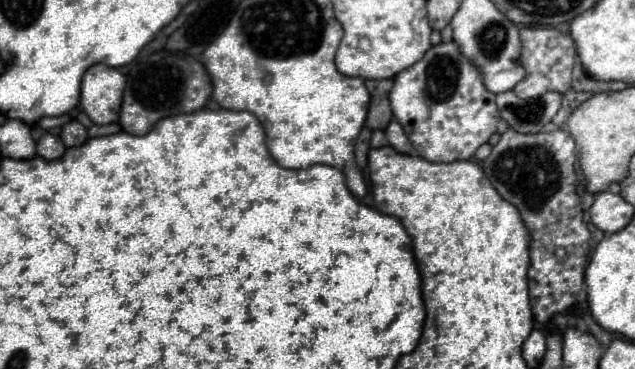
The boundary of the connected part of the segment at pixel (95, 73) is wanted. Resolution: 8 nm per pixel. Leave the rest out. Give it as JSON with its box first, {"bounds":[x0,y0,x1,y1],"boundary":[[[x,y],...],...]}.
{"bounds":[80,64,126,124],"boundary":[[[96,64],[82,78],[80,106],[94,124],[112,124],[118,120],[126,76],[106,64]]]}

